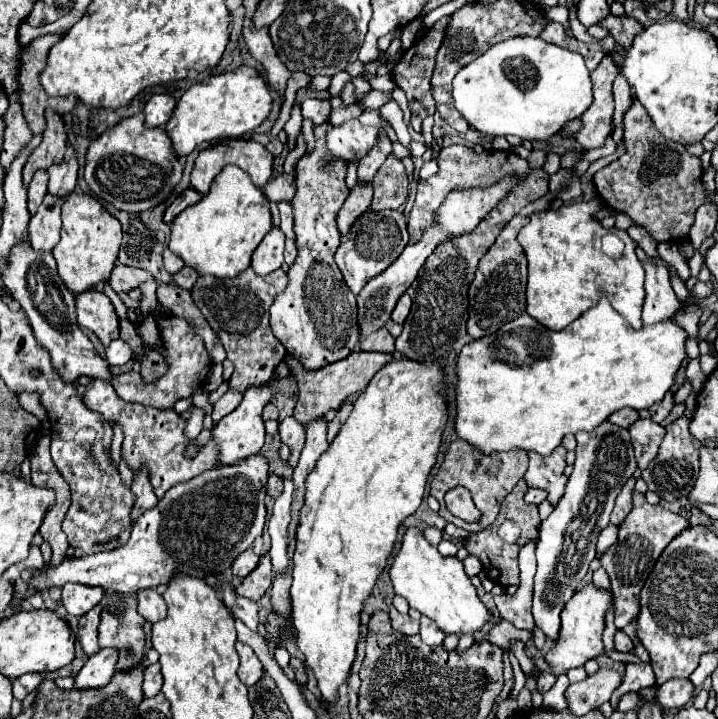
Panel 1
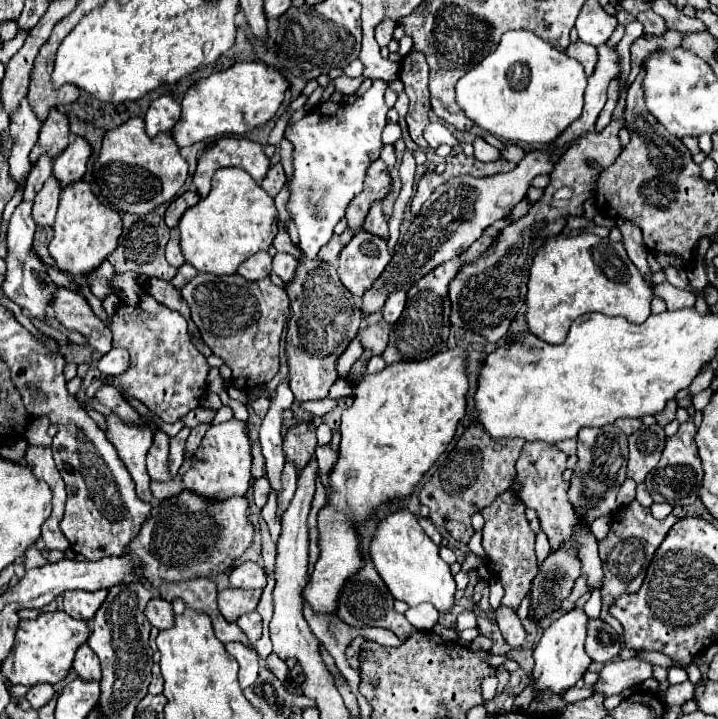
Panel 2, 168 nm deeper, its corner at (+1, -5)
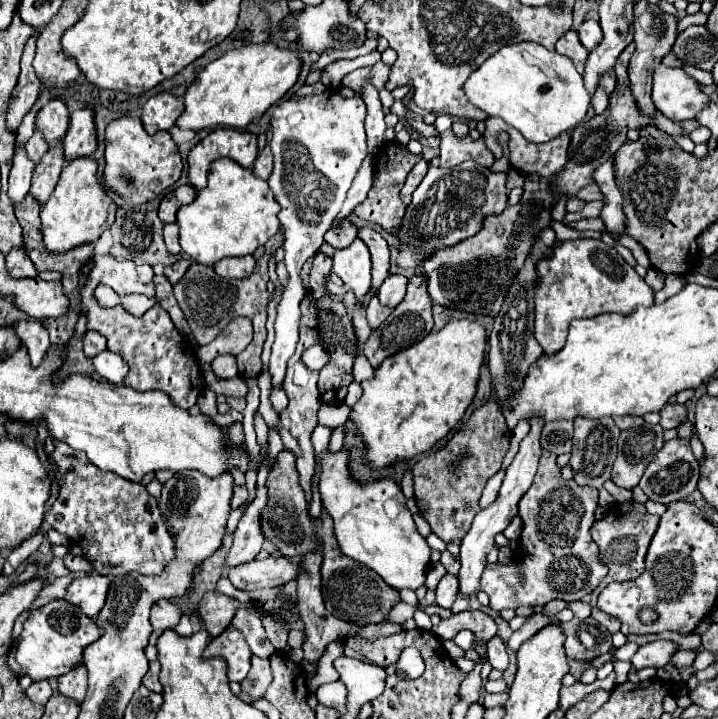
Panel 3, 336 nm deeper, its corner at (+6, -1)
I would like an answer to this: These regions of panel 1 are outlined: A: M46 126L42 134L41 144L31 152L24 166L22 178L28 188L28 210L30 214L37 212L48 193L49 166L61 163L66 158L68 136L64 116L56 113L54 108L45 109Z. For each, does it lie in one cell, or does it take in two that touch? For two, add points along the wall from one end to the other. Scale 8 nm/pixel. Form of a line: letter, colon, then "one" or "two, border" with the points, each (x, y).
A: two, border (46, 170), (39, 168), (32, 175), (27, 186)

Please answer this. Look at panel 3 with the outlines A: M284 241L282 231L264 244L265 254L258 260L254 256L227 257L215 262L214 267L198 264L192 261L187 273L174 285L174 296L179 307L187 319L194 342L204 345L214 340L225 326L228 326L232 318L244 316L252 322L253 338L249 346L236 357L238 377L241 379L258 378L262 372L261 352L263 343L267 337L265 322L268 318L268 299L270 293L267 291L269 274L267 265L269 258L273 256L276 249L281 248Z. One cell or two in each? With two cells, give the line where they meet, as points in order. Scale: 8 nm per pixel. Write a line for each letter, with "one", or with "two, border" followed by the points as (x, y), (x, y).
A: two, border (256, 260), (252, 271), (246, 277), (238, 279), (221, 277), (214, 271), (214, 267)

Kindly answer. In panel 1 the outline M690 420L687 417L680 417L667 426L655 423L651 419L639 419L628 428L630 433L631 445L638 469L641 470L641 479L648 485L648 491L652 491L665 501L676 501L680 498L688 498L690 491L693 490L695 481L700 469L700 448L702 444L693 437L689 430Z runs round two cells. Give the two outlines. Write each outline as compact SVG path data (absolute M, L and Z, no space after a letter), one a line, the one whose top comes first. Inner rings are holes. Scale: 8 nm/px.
M680 417L673 423L664 426L666 435L659 446L657 457L641 473L641 479L648 485L648 491L659 495L661 500L672 502L680 498L688 498L697 480L702 444L693 437L689 426L690 420L687 417Z
M639 419L628 428L638 469L643 472L657 457L659 446L665 438L664 426L651 419Z

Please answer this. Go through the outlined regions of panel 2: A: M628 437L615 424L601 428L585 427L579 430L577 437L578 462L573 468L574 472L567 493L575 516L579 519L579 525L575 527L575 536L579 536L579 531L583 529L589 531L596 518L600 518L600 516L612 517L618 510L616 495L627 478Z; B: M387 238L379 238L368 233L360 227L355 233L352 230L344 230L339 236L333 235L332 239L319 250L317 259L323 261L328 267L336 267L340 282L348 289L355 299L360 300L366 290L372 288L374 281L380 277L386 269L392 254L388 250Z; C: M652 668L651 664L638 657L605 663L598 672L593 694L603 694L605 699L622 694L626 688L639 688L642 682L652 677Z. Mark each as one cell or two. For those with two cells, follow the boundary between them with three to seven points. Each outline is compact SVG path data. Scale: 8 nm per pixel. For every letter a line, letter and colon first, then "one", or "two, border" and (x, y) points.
A: one
B: two, border (354, 233), (339, 252), (335, 266)
C: one

